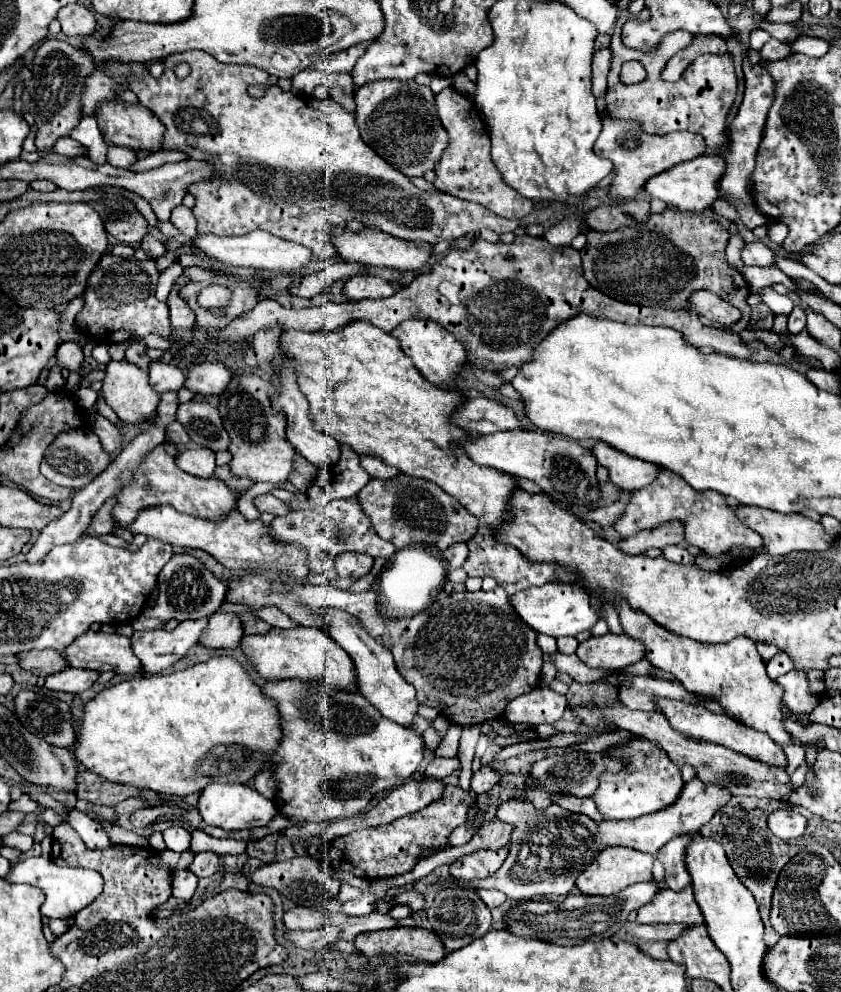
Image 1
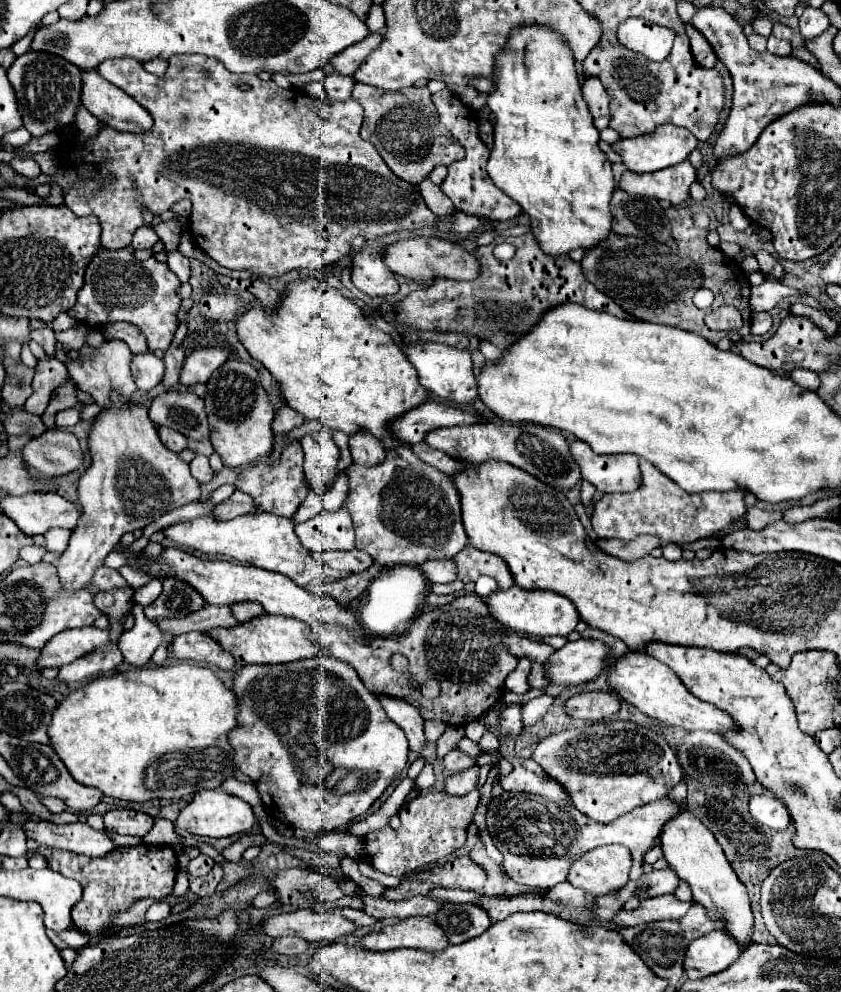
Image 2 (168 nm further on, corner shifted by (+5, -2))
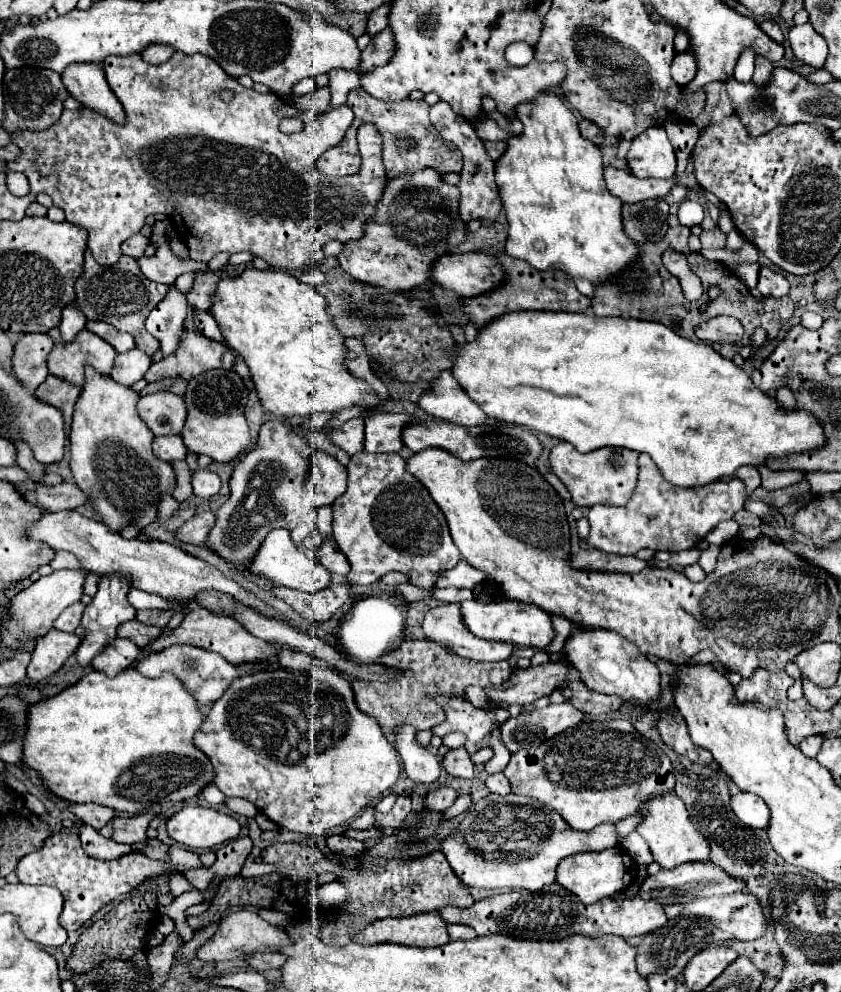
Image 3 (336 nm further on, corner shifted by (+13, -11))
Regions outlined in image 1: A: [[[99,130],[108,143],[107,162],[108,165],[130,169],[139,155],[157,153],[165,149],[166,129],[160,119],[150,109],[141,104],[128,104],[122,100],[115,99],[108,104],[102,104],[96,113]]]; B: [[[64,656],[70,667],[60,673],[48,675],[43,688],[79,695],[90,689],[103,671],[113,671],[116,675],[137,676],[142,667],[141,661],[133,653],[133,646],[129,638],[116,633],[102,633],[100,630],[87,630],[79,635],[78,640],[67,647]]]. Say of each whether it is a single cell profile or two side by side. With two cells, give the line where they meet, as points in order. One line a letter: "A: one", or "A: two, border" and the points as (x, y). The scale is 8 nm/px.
A: two, border (109, 145), (127, 146), (139, 154)
B: two, border (70, 666), (85, 668), (99, 673)

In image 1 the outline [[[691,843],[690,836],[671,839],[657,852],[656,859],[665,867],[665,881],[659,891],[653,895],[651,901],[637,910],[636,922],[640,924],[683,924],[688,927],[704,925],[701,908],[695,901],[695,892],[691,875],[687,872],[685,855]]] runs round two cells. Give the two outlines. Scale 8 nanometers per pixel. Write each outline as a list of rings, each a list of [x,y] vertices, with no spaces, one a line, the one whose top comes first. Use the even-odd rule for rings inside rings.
[[[690,836],[671,839],[657,852],[656,859],[665,867],[665,881],[663,885],[673,890],[683,889],[692,884],[691,875],[687,872],[685,855],[691,843]]]
[[[693,884],[680,890],[661,885],[651,901],[637,910],[640,924],[683,924],[688,927],[704,925],[701,908],[695,901]]]

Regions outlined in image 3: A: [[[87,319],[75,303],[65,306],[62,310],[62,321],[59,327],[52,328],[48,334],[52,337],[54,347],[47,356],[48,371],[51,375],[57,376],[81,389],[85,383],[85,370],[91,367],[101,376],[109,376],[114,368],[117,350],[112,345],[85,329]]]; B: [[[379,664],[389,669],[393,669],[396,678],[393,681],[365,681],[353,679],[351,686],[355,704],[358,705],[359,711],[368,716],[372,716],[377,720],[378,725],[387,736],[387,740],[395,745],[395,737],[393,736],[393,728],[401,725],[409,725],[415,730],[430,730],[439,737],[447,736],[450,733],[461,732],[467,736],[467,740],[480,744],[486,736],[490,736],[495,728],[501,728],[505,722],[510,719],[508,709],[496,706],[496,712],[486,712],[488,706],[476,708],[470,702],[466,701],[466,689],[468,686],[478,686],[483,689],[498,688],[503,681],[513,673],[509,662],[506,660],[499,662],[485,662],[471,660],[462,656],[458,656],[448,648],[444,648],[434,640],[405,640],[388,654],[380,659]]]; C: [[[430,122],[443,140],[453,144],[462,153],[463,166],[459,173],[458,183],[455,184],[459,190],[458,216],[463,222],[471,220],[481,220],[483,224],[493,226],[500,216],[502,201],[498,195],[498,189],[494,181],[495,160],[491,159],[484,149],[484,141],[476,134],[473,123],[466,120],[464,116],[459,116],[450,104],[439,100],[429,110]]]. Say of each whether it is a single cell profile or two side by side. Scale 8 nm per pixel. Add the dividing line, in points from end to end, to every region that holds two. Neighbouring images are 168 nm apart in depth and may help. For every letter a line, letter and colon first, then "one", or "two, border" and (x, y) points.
A: two, border (59, 327), (59, 338), (63, 342), (70, 342), (85, 329)
B: two, border (465, 701), (458, 697), (438, 694), (433, 701), (443, 710), (444, 719), (432, 729)
C: one

